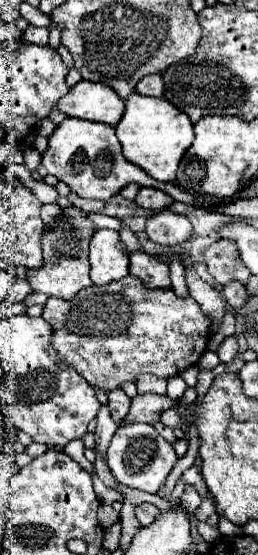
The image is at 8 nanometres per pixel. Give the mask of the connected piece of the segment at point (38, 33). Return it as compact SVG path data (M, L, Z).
M26 27L22 33L22 43L32 43L32 45L48 45L48 27Z

